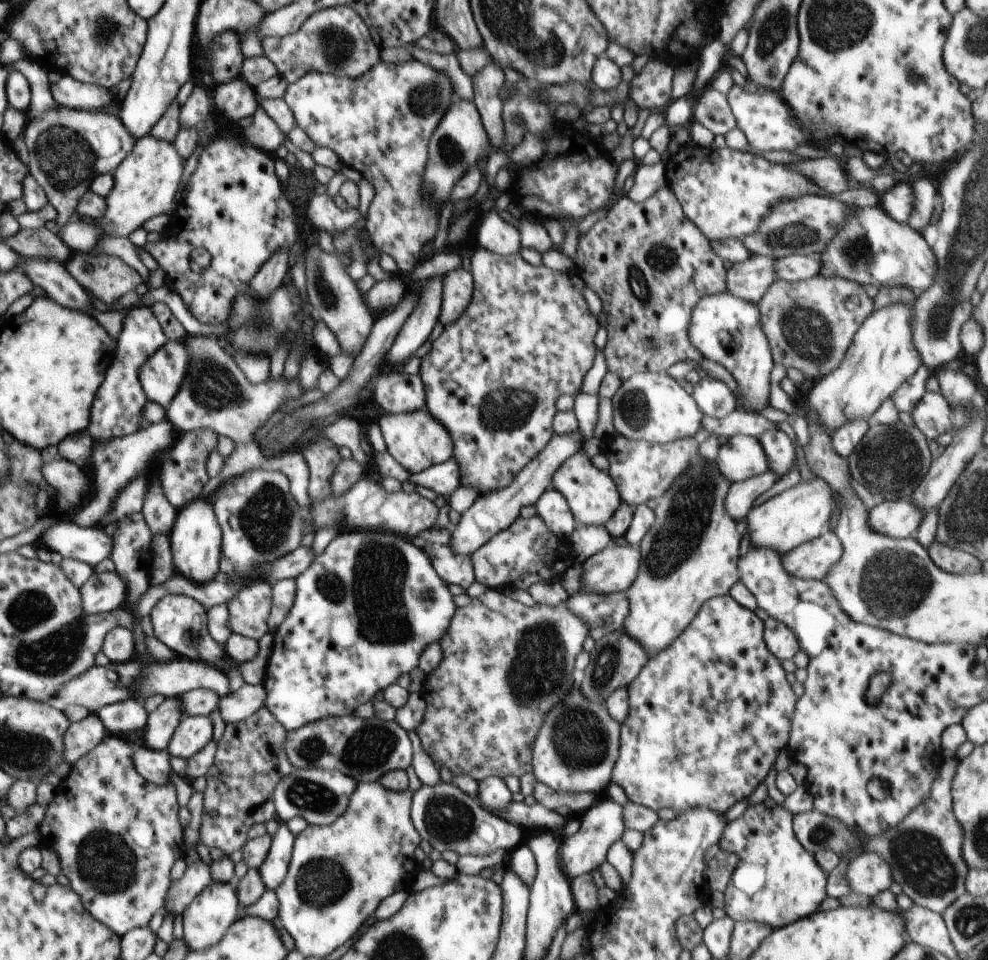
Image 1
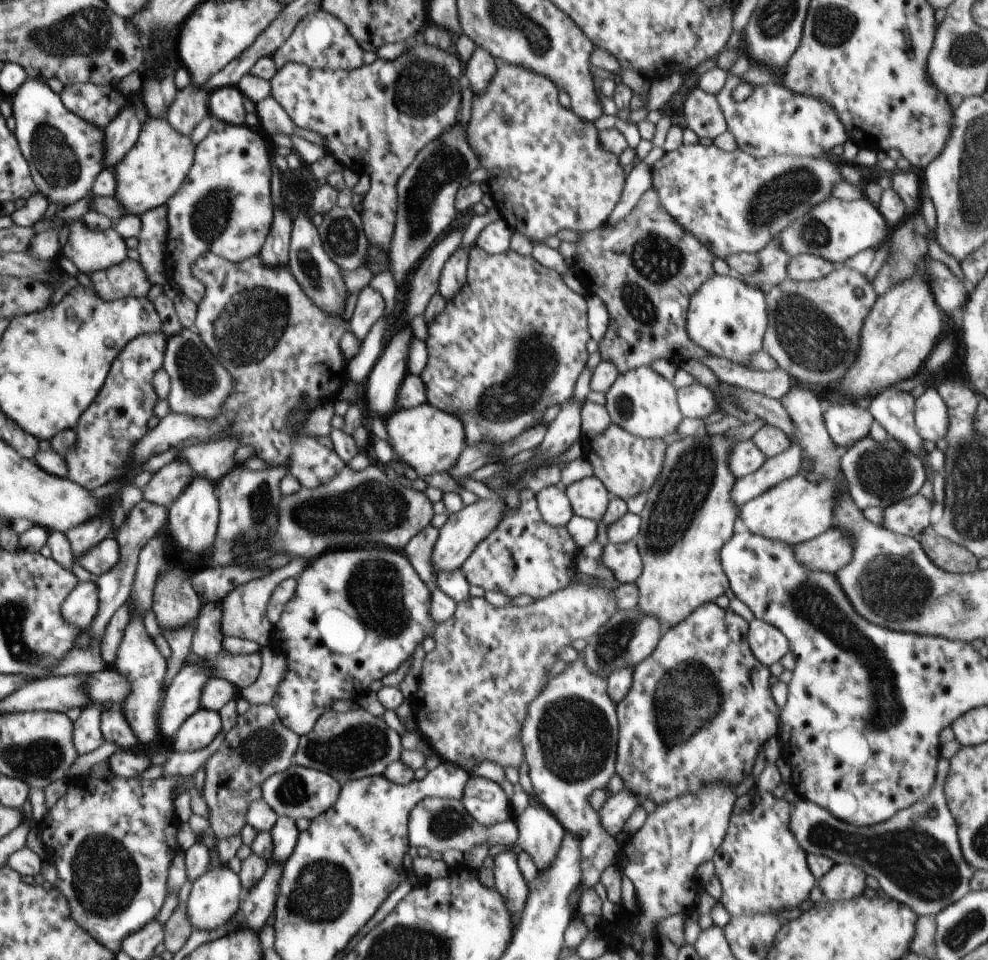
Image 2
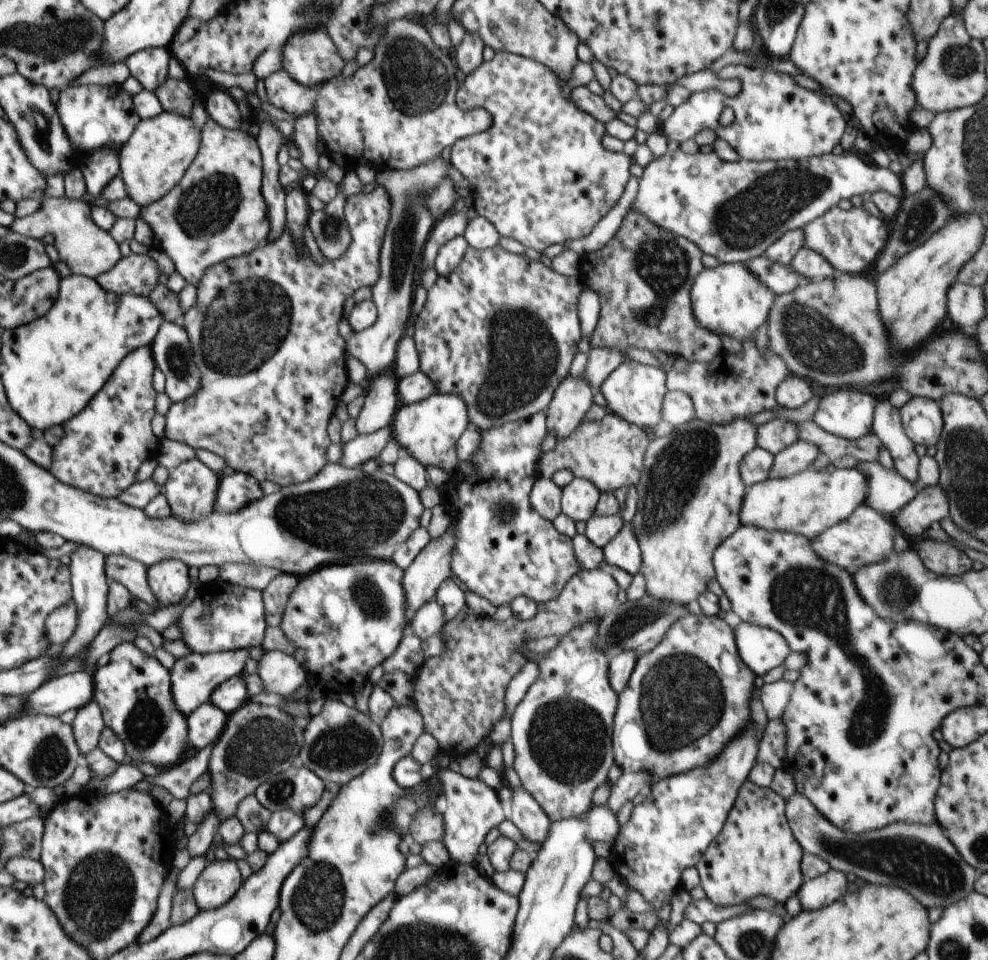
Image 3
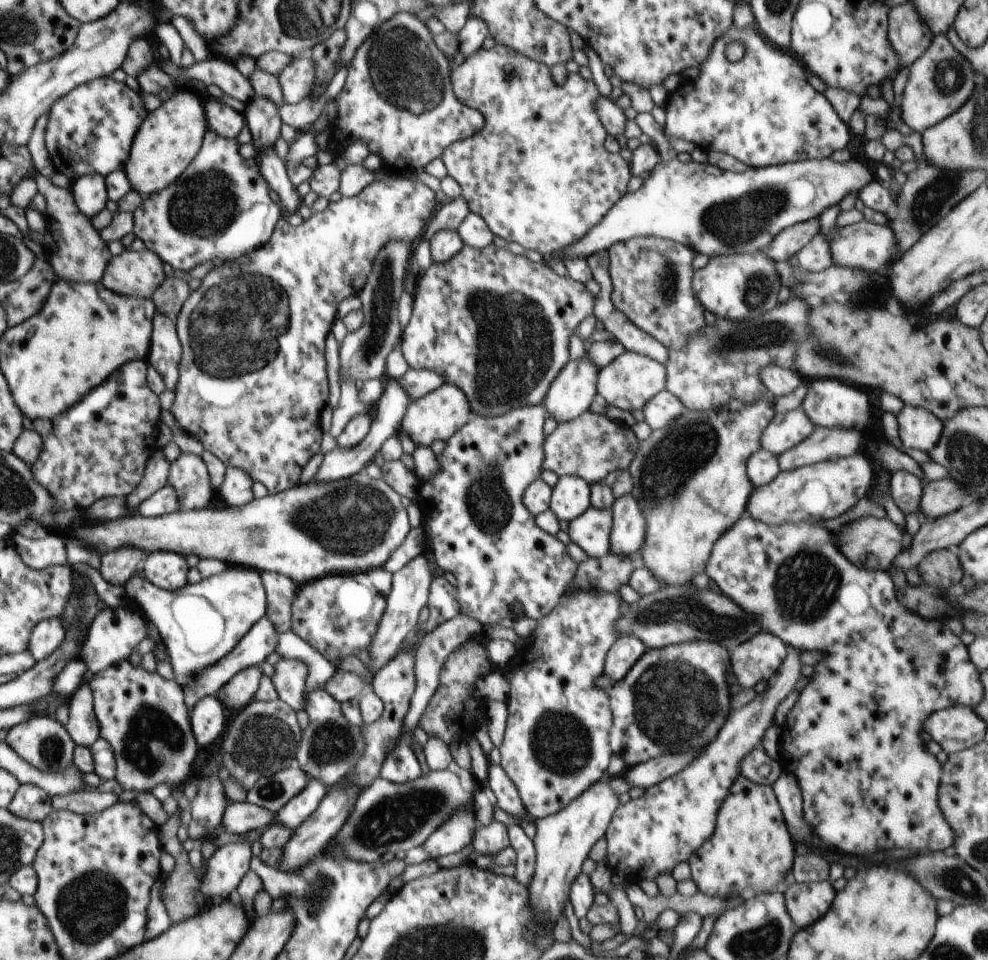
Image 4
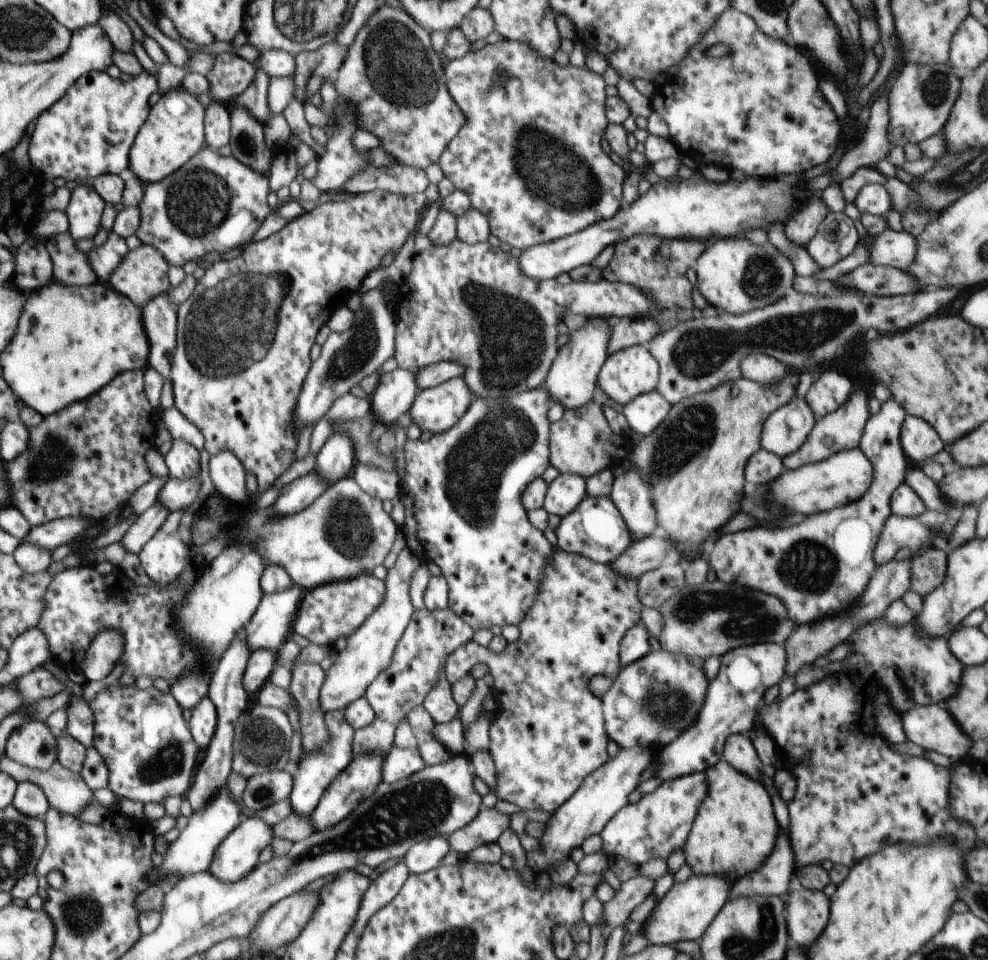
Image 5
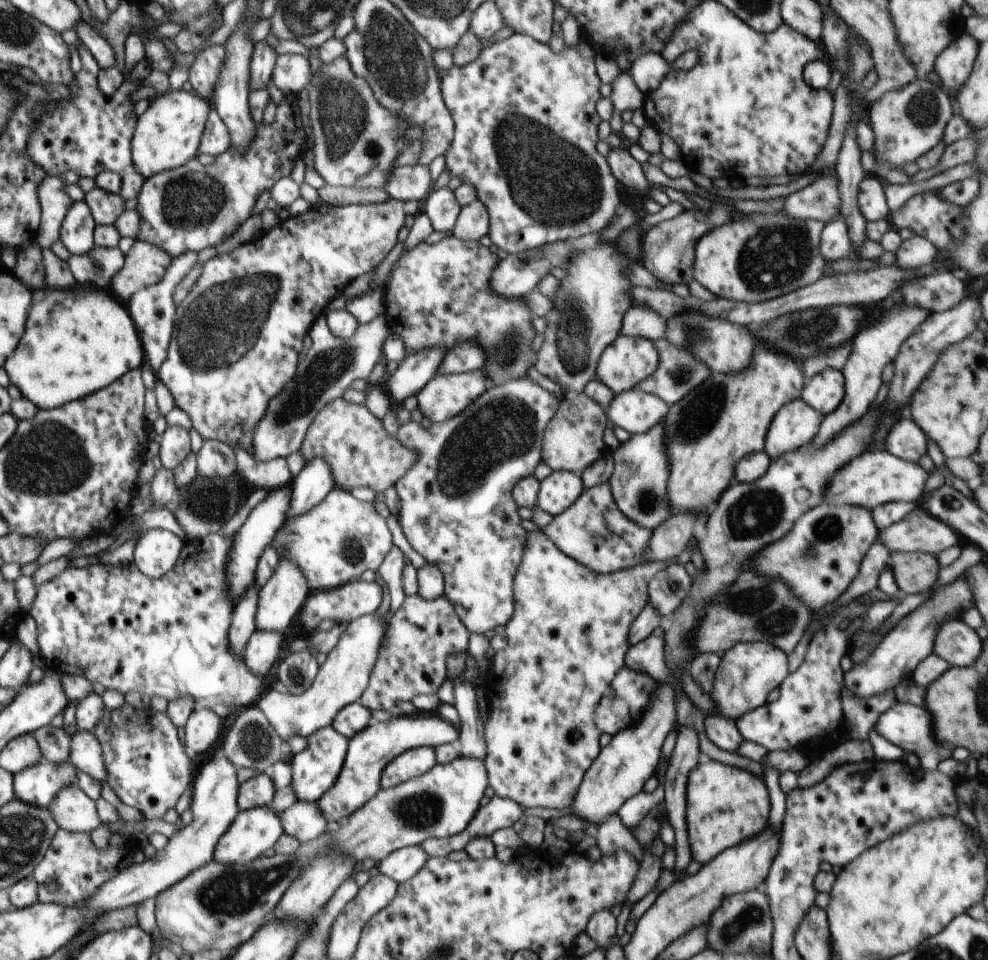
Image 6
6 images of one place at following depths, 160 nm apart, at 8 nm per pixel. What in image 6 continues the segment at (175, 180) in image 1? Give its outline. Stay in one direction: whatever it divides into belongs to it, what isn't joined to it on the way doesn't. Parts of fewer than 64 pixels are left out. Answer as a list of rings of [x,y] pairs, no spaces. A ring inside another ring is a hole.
[[[178,89],[156,96],[146,111],[137,118],[131,140],[131,159],[136,170],[145,179],[149,179],[196,158],[211,109],[210,101],[202,98],[194,90],[187,92]]]

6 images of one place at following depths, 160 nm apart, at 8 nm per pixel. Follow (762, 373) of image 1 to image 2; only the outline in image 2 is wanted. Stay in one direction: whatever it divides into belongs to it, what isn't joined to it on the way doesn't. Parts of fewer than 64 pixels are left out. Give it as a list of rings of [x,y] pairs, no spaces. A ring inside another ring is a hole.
[[[729,273],[726,276],[714,274],[706,282],[702,282],[700,288],[690,298],[687,312],[687,332],[690,340],[704,348],[706,352],[710,352],[714,357],[724,358],[747,367],[754,354],[763,350],[764,347],[763,339],[768,325],[765,293],[766,291],[758,288],[758,286],[746,284],[735,273]]]

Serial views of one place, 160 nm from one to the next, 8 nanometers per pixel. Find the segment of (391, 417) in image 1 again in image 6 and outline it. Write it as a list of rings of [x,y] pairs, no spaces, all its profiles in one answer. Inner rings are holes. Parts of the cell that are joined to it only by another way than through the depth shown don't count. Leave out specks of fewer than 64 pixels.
[[[480,371],[434,375],[416,394],[417,408],[433,423],[454,418],[476,400],[493,382]]]

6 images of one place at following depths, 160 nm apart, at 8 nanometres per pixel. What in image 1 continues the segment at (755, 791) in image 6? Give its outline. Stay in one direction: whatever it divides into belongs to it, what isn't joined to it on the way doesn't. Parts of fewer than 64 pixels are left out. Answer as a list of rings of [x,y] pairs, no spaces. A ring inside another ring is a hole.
[[[769,796],[756,806],[748,805],[739,818],[727,823],[718,843],[724,852],[738,856],[738,864],[724,893],[724,910],[735,922],[755,921],[768,924],[773,930],[780,929],[815,914],[826,898],[827,876],[816,863],[814,855],[798,842],[793,831],[793,814]]]

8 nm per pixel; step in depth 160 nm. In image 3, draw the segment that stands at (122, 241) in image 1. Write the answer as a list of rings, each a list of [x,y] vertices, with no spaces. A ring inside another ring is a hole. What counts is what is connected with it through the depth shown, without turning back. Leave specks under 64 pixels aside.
[[[66,196],[44,199],[41,207],[26,217],[15,218],[11,224],[12,232],[24,236],[52,240],[59,253],[60,261],[66,262],[72,274],[95,279],[99,274],[109,271],[123,256],[120,247],[109,231],[96,226],[91,217],[91,206],[82,200],[69,200]]]

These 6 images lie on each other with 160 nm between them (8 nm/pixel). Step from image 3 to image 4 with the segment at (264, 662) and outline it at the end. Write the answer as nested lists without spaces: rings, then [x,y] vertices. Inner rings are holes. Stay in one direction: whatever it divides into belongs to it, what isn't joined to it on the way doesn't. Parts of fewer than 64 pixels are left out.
[[[281,659],[271,677],[277,695],[296,712],[305,708],[305,682],[308,667],[299,660]]]

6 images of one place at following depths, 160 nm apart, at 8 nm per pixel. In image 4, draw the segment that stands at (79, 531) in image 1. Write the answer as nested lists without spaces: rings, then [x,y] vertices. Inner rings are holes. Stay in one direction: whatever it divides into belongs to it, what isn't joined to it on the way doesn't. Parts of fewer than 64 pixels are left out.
[[[233,566],[201,582],[188,583],[177,591],[158,588],[145,576],[135,573],[126,581],[124,588],[158,629],[176,673],[175,681],[180,686],[191,684],[201,670],[230,653],[267,609],[261,573],[248,567]]]

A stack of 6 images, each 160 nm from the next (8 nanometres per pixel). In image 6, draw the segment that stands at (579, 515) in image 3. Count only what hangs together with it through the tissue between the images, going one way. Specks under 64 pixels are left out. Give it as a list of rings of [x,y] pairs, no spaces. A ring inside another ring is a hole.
[[[552,471],[539,482],[537,507],[555,517],[573,505],[584,490],[583,480],[576,473]]]

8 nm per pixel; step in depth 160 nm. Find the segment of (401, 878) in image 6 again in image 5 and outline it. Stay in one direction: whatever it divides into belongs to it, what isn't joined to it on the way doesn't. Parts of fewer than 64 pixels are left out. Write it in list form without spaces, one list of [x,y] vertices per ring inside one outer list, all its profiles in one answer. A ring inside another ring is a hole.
[[[436,835],[414,843],[402,858],[402,862],[406,863],[409,871],[414,874],[425,873],[438,867],[451,848],[447,838],[444,835]]]

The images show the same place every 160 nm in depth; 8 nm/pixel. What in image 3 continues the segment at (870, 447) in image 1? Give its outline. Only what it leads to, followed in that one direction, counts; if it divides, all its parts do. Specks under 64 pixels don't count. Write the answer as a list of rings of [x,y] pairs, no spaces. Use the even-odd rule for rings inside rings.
[[[878,459],[858,463],[856,469],[865,476],[867,484],[863,504],[887,518],[894,518],[895,512],[906,506],[918,493],[914,483],[902,477],[896,467],[885,468]]]

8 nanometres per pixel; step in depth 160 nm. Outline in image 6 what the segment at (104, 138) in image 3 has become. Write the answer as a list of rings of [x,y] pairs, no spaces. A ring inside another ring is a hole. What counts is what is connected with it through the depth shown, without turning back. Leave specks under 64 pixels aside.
[[[78,42],[74,48],[77,48],[79,52],[77,64],[80,66],[80,71],[75,74],[73,87],[68,88],[69,98],[60,99],[49,113],[43,114],[36,130],[30,134],[27,153],[34,164],[43,168],[44,172],[51,177],[60,177],[66,170],[73,170],[80,177],[90,176],[90,178],[96,178],[102,171],[114,171],[120,174],[133,164],[131,140],[138,117],[134,113],[132,94],[142,86],[144,79],[150,76],[152,71],[150,62],[146,58],[137,62],[130,72],[130,77],[118,87],[112,96],[107,97],[99,89],[98,73],[101,68],[92,53],[81,42]]]

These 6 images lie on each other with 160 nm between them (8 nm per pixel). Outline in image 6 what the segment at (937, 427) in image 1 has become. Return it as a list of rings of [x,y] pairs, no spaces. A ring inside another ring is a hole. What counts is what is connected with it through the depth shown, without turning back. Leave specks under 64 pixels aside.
[[[900,420],[890,430],[885,450],[898,458],[918,463],[927,454],[928,441],[926,433],[912,420]]]

